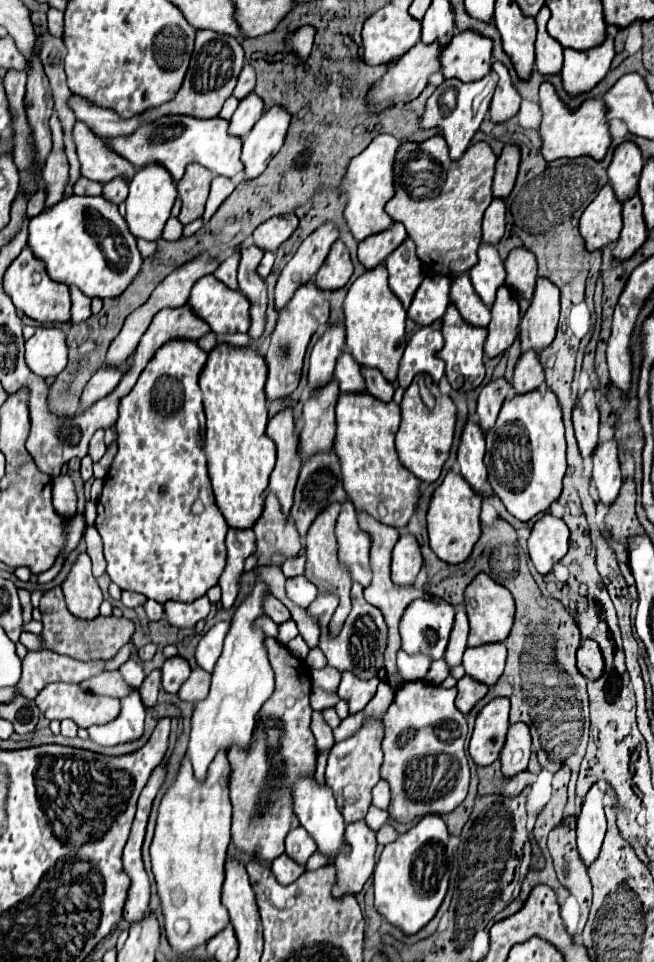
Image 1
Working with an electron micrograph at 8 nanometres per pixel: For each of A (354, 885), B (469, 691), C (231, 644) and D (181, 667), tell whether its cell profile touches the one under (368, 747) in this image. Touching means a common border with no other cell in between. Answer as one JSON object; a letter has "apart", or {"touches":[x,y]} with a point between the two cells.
{"A":{"touches":[355,821]},"B":"apart","C":"apart","D":"apart"}

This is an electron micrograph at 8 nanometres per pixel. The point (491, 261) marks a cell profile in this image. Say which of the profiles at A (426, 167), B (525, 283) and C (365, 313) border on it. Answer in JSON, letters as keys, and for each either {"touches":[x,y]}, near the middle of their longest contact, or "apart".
{"A":{"touches":[477,259]},"B":{"touches":[506,272]},"C":"apart"}

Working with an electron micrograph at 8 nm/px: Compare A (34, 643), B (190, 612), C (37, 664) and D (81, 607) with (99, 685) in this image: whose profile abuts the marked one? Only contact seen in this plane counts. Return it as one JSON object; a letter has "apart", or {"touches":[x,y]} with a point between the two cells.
{"A":"apart","B":"apart","C":{"touches":[91,677]},"D":"apart"}

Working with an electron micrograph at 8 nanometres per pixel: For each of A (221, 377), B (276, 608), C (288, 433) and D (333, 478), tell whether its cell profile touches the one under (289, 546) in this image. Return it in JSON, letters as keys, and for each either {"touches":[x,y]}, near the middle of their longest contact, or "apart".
{"A":{"touches":[262,510]},"B":"apart","C":{"touches":[278,501]},"D":{"touches":[295,526]}}

